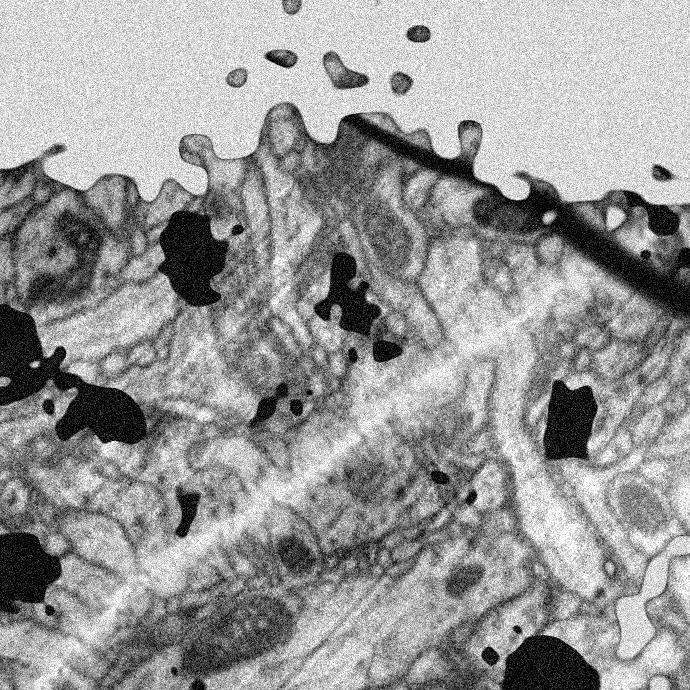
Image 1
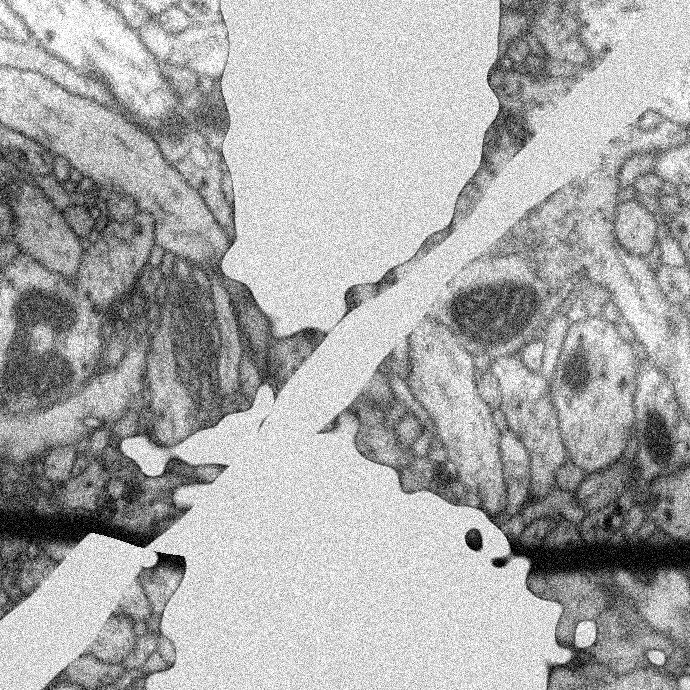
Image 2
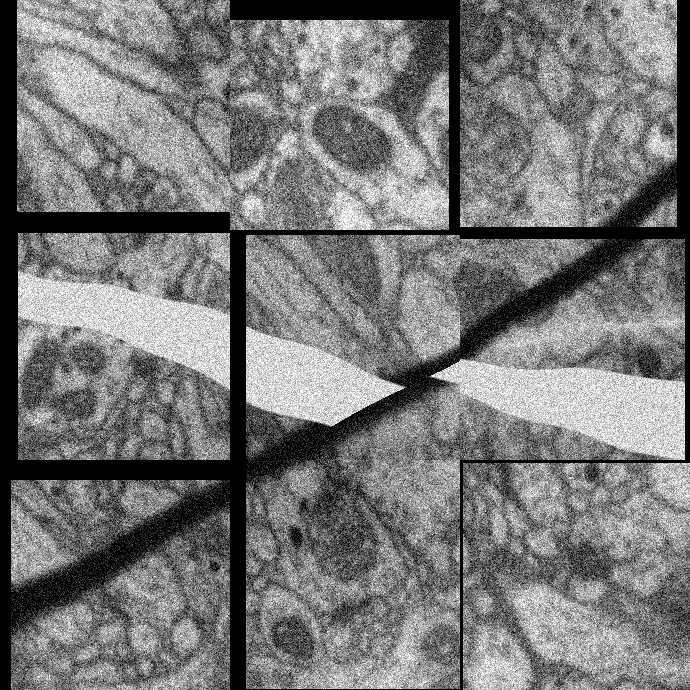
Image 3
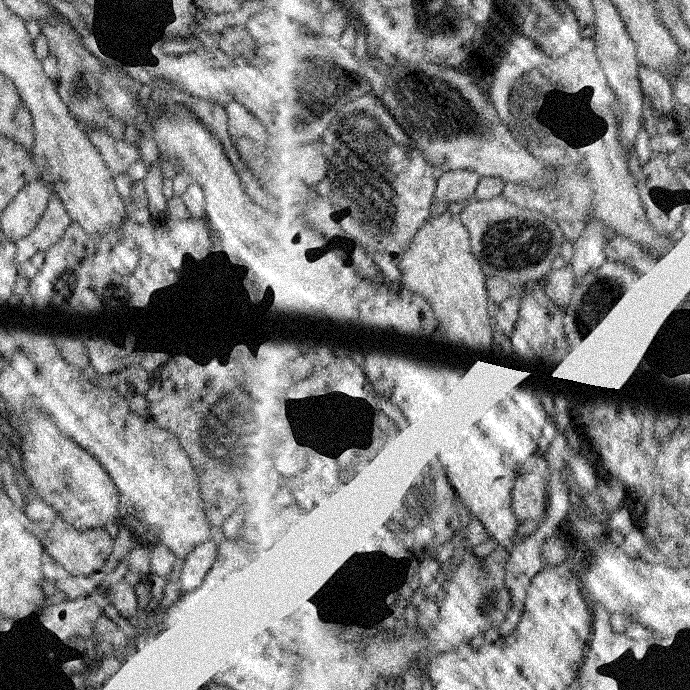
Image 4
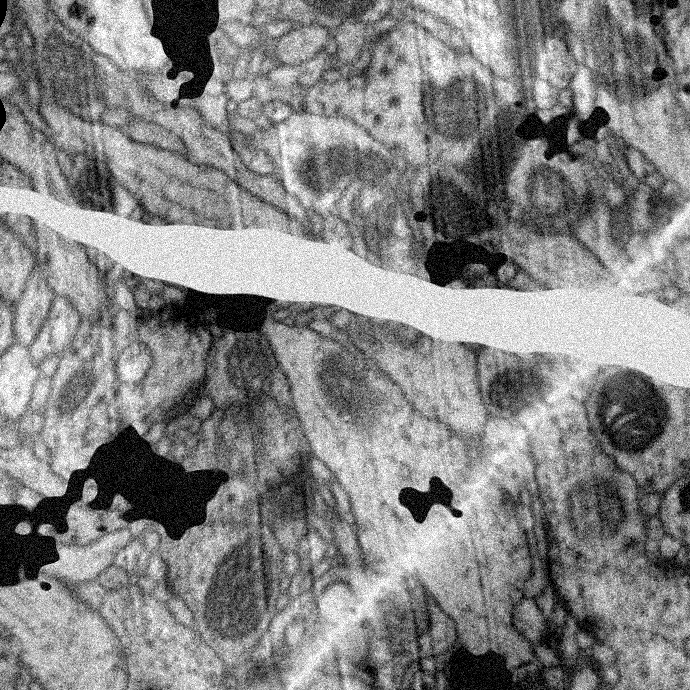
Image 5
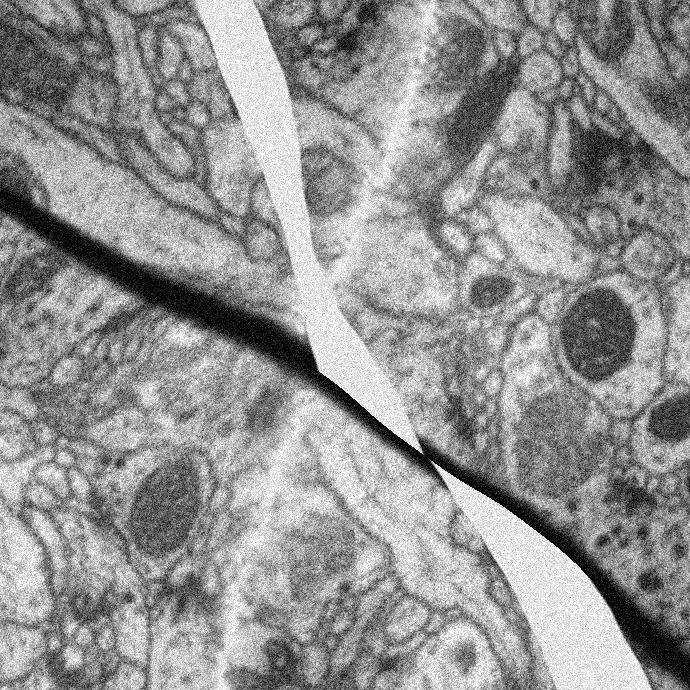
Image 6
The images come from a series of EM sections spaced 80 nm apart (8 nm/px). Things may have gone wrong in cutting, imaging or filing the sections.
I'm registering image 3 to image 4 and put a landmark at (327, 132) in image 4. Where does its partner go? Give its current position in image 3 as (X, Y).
(265, 179)

